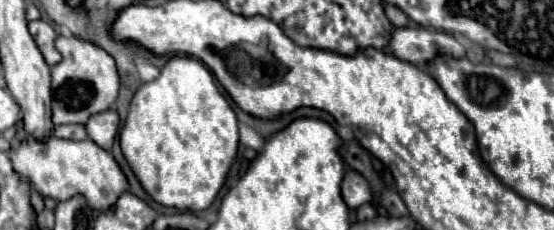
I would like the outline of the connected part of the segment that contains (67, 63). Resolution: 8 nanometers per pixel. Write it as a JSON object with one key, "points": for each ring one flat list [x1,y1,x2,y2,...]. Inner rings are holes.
{"points":[[74,35,56,37,56,49,62,53,62,61,52,67,52,119,56,125,84,125,90,115,110,109,116,101,120,89,116,61,102,47]]}

